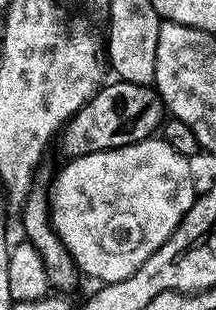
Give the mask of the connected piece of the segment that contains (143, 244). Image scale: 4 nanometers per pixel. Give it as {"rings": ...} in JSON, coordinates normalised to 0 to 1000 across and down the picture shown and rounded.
{"rings":[[[699,439],[648,452],[639,461],[593,465],[583,474],[426,490],[366,510],[329,510],[301,532],[310,535],[255,568],[250,603],[222,613],[231,706],[250,726],[250,745],[278,761],[296,800],[315,800],[315,813],[338,826],[366,874],[394,894],[403,884],[417,897],[458,897],[449,906],[472,916],[551,910],[593,890],[611,890],[611,877],[630,877],[630,865],[648,865],[648,852],[667,852],[667,839],[685,839],[685,826],[704,826],[704,813],[722,813],[722,800],[741,800],[741,787],[759,787],[759,774],[778,774],[778,761],[796,761],[796,748],[833,723],[833,710],[870,684],[870,671],[889,671],[907,635],[898,561],[880,552],[884,513],[852,506],[833,490],[815,490],[815,477],[796,477],[796,465],[778,465],[745,439]]]}

